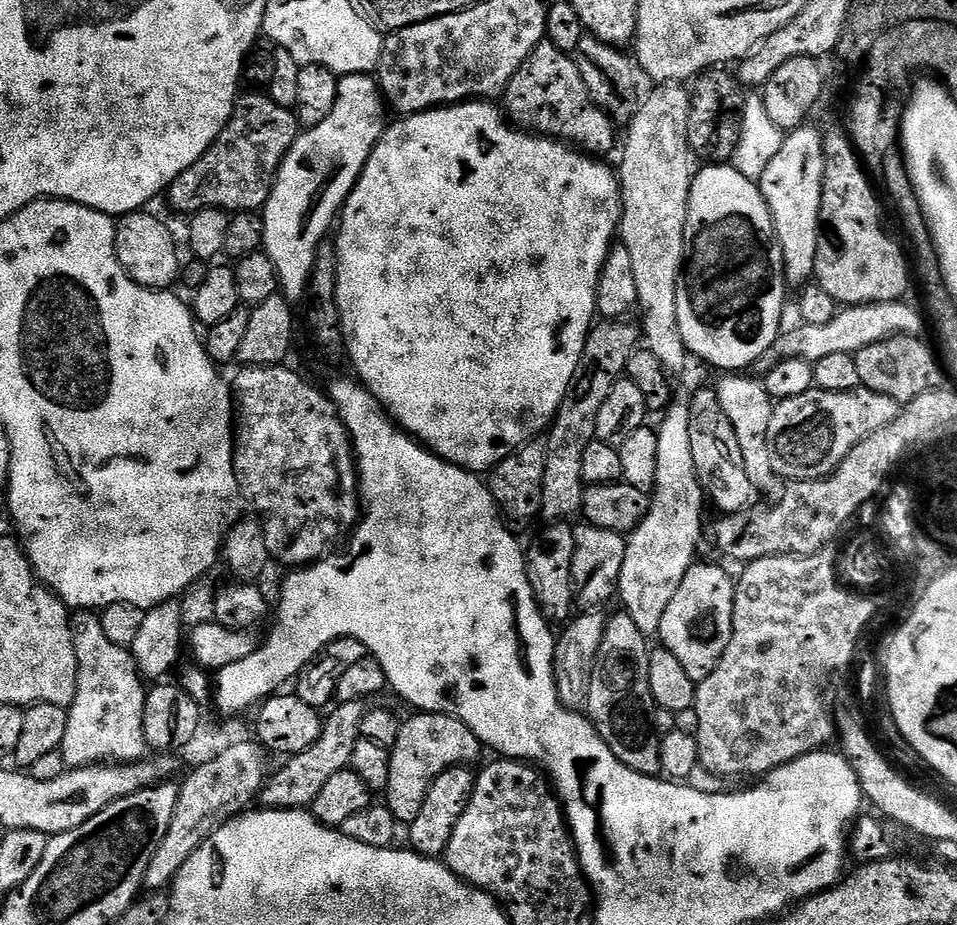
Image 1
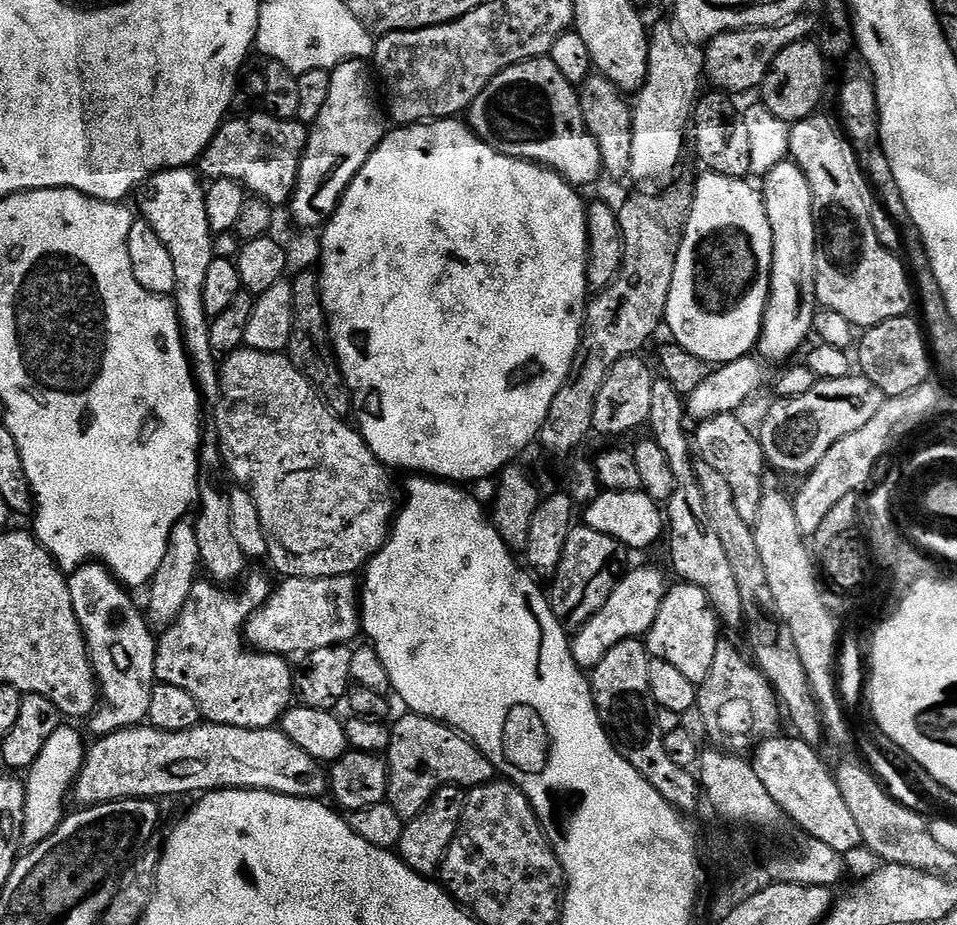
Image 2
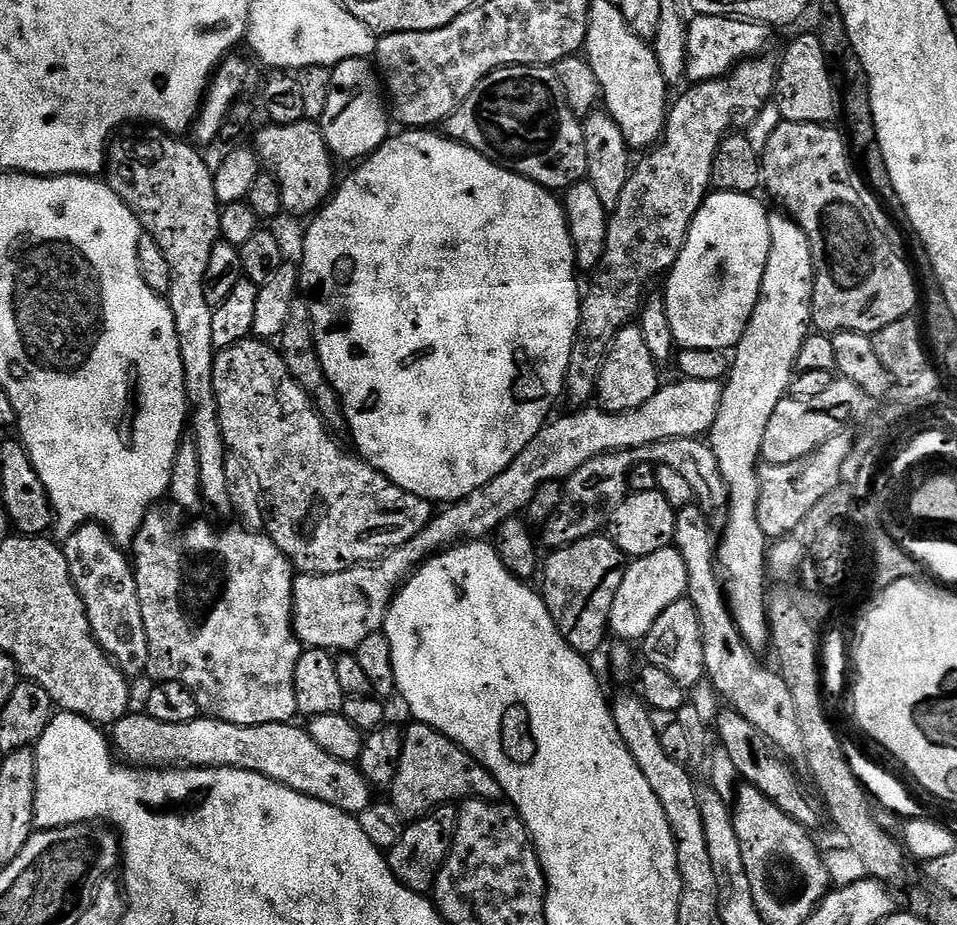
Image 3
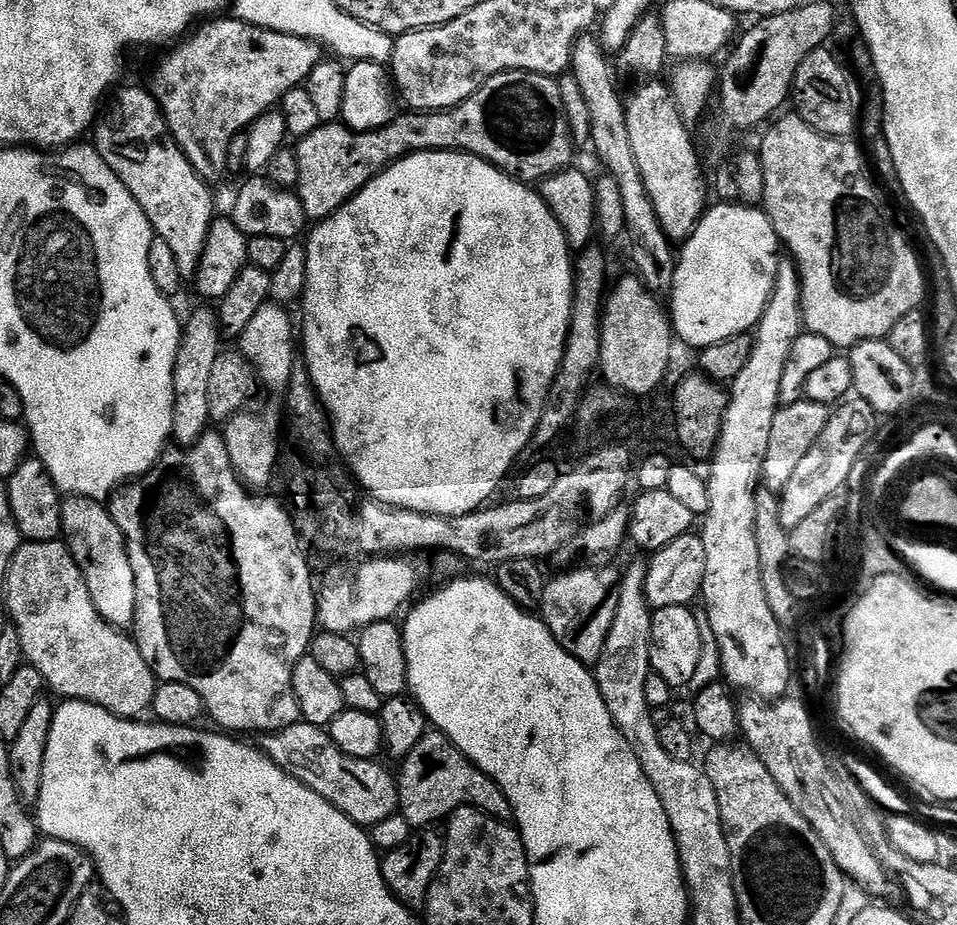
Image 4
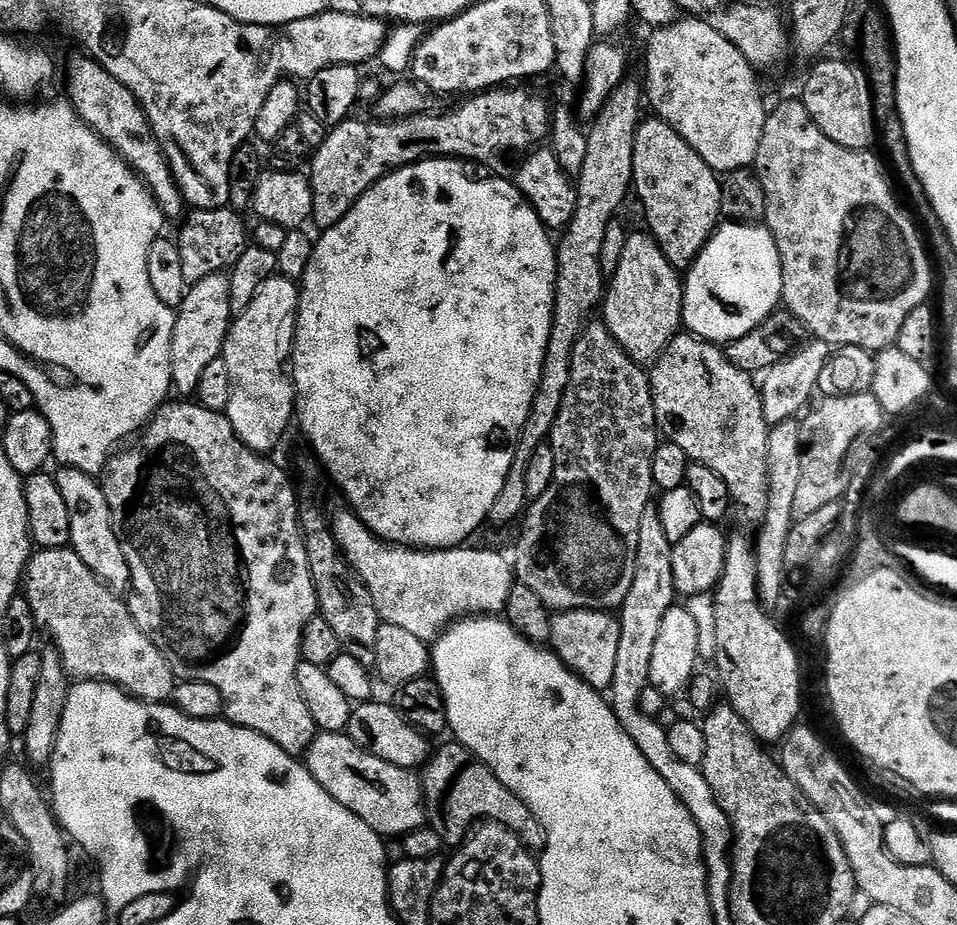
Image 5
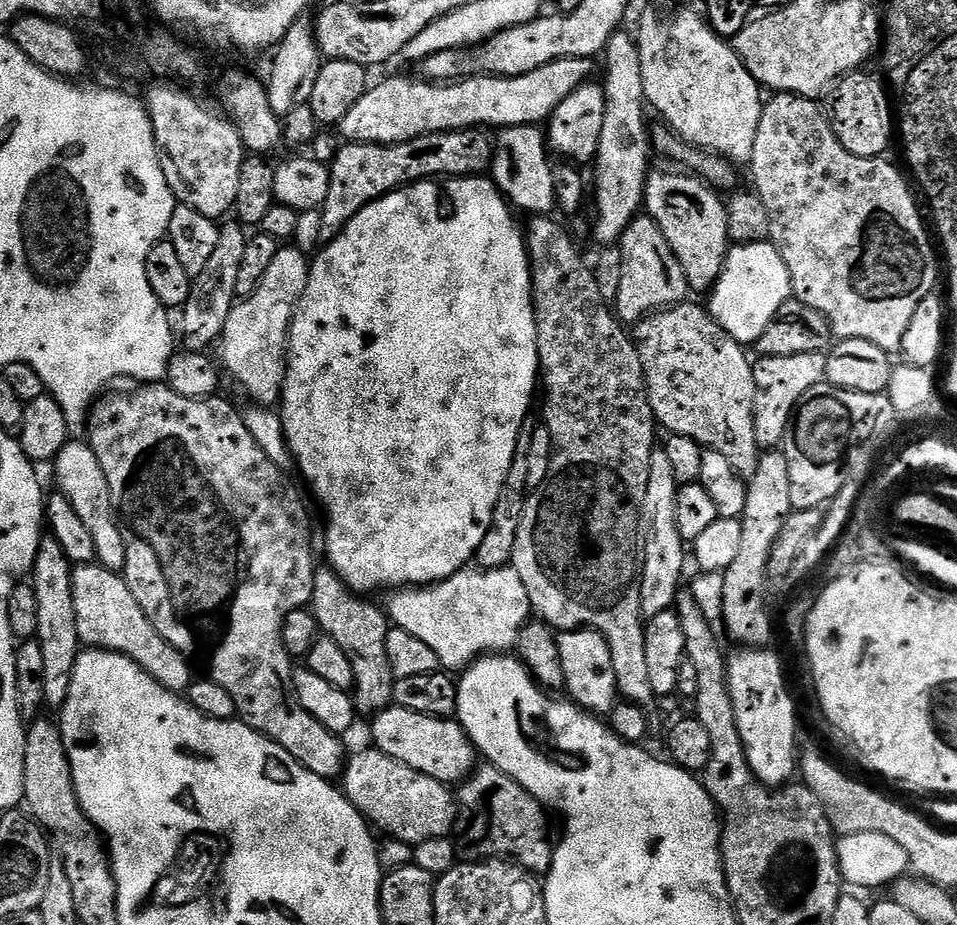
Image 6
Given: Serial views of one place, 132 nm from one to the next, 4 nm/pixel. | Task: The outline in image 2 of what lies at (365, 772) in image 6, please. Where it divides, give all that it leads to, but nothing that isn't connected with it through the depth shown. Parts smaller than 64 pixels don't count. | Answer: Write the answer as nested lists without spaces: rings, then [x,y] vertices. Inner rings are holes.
[[[201,722],[190,730],[167,732],[166,730],[158,730],[151,726],[137,726],[135,728],[123,728],[109,736],[99,737],[95,743],[96,745],[93,748],[91,745],[87,749],[84,765],[74,785],[74,800],[76,796],[77,805],[80,806],[109,804],[115,800],[150,800],[161,798],[160,796],[184,796],[187,792],[203,794],[206,792],[215,792],[217,788],[253,788],[254,790],[262,790],[263,792],[277,792],[283,796],[297,796],[303,800],[320,800],[328,792],[328,774],[325,765],[314,758],[310,758],[310,754],[306,754],[306,750],[302,750],[302,746],[294,746],[294,742],[290,742],[290,738],[286,738],[286,734],[281,732],[279,727],[239,728],[238,726],[222,726],[221,724]]]

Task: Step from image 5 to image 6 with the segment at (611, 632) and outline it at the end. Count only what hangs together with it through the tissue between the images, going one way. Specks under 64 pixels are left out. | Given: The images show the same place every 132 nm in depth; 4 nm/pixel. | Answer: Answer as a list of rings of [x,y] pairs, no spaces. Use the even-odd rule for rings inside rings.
[[[573,628],[564,630],[556,637],[558,655],[562,658],[564,675],[563,691],[573,704],[593,714],[607,714],[618,703],[614,658],[610,658],[610,646],[606,638],[595,628]]]

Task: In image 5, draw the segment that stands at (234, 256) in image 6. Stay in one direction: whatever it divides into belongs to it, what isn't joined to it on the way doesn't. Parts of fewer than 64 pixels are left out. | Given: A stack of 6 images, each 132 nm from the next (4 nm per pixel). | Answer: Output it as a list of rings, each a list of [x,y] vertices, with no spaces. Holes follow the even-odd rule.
[[[225,273],[210,274],[210,278],[202,278],[202,282],[189,287],[182,306],[176,312],[174,334],[170,342],[172,387],[184,395],[181,397],[192,398],[199,393],[206,366],[224,355],[224,343],[233,319],[230,310],[230,282]]]

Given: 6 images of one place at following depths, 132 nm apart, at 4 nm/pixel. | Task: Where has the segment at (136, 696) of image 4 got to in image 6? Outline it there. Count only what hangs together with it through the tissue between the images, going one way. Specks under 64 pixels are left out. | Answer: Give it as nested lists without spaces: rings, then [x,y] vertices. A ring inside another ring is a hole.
[[[96,562],[73,567],[72,601],[81,645],[120,652],[138,662],[138,666],[142,666],[146,674],[150,674],[162,686],[166,686],[166,690],[187,693],[188,685],[194,679],[191,668],[193,665],[189,657],[170,646],[170,642],[166,642],[166,638],[162,638],[162,634],[154,630],[150,618],[146,618],[146,610],[138,606],[121,573],[102,568]]]

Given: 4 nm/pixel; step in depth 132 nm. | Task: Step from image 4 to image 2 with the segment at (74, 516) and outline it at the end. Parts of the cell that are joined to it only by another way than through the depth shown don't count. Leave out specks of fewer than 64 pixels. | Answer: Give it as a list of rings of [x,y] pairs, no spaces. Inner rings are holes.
[[[89,562],[68,576],[70,602],[84,632],[88,657],[96,672],[98,703],[90,717],[93,737],[109,736],[123,728],[143,725],[150,710],[150,694],[156,679],[157,637],[145,613],[132,608],[129,589],[110,569]]]

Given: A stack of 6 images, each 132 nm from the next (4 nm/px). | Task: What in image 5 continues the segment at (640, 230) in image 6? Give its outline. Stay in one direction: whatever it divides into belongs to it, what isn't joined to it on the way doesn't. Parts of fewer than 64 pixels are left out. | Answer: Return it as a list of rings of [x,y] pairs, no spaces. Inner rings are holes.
[[[647,231],[632,232],[626,242],[626,250],[622,250],[622,262],[618,262],[618,270],[611,273],[602,301],[602,323],[608,332],[626,350],[635,364],[651,366],[662,353],[664,347],[681,331],[684,322],[684,281],[681,273],[662,254],[660,244]]]

